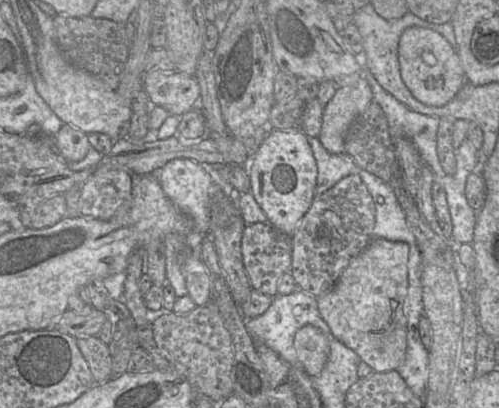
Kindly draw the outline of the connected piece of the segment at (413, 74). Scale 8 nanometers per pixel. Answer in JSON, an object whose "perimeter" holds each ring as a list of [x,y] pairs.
{"perimeter":[[[406,28],[399,39],[400,73],[413,96],[429,106],[443,106],[451,101],[466,81],[464,69],[456,50],[438,32],[423,28]]]}

